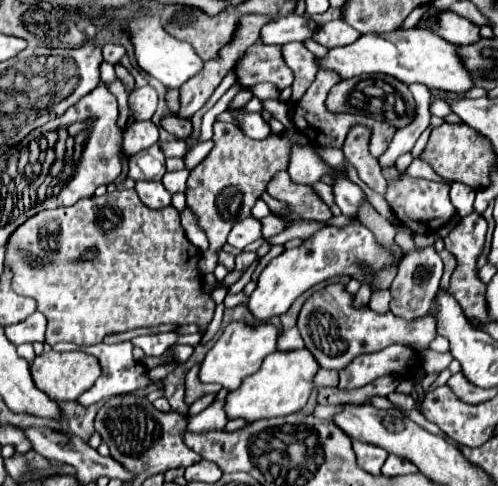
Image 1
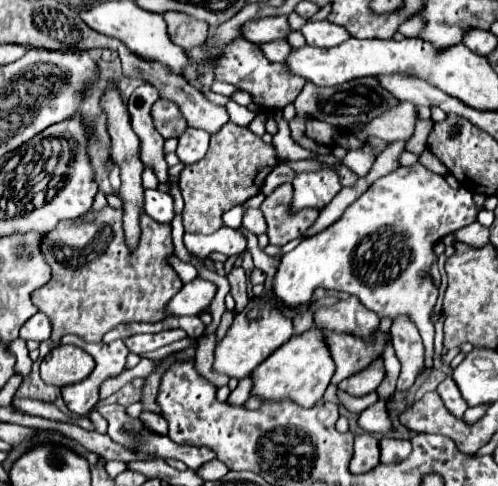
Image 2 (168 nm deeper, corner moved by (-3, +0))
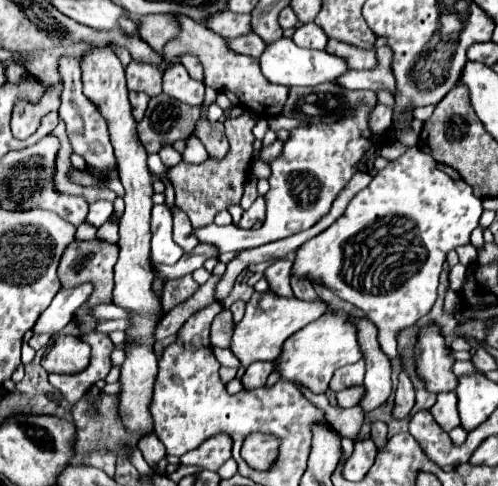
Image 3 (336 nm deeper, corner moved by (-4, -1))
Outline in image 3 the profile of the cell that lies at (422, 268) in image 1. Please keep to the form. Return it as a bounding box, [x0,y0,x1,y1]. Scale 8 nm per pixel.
[394,373,414,419]

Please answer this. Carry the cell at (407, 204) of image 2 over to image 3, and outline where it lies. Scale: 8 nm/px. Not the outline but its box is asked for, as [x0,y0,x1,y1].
[292,147,482,359]

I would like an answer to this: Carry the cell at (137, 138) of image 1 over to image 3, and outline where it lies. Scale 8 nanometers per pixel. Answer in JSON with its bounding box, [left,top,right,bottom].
[86,201,112,229]

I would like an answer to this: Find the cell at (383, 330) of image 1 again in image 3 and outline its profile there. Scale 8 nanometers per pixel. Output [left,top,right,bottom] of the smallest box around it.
[330,361,364,393]

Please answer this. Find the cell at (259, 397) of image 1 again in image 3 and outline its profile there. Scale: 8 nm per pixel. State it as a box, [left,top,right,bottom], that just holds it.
[276,309,362,393]

